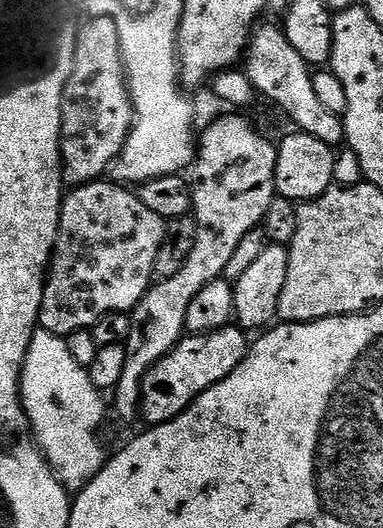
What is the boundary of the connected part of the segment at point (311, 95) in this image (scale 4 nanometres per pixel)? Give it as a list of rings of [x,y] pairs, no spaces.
[[[279,25],[263,26],[253,33],[242,62],[242,69],[252,81],[257,95],[261,99],[269,98],[296,125],[293,127],[299,133],[314,136],[314,140],[322,140],[322,144],[327,146],[339,147],[339,142],[346,138],[345,119],[339,114],[329,112],[322,105],[322,100],[314,92],[314,80],[308,62],[302,60],[298,48],[294,48],[294,44],[286,40],[283,29]]]

